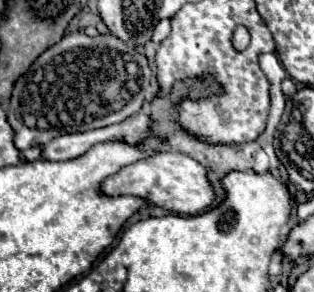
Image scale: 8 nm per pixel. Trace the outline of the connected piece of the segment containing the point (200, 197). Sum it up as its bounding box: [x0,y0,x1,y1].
[102,151,216,215]

